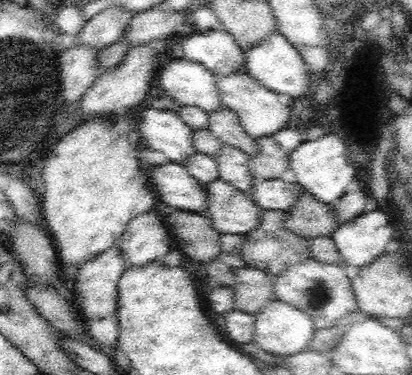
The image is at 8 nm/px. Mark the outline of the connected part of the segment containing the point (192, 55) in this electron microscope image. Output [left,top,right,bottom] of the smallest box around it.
[182,30,246,78]

